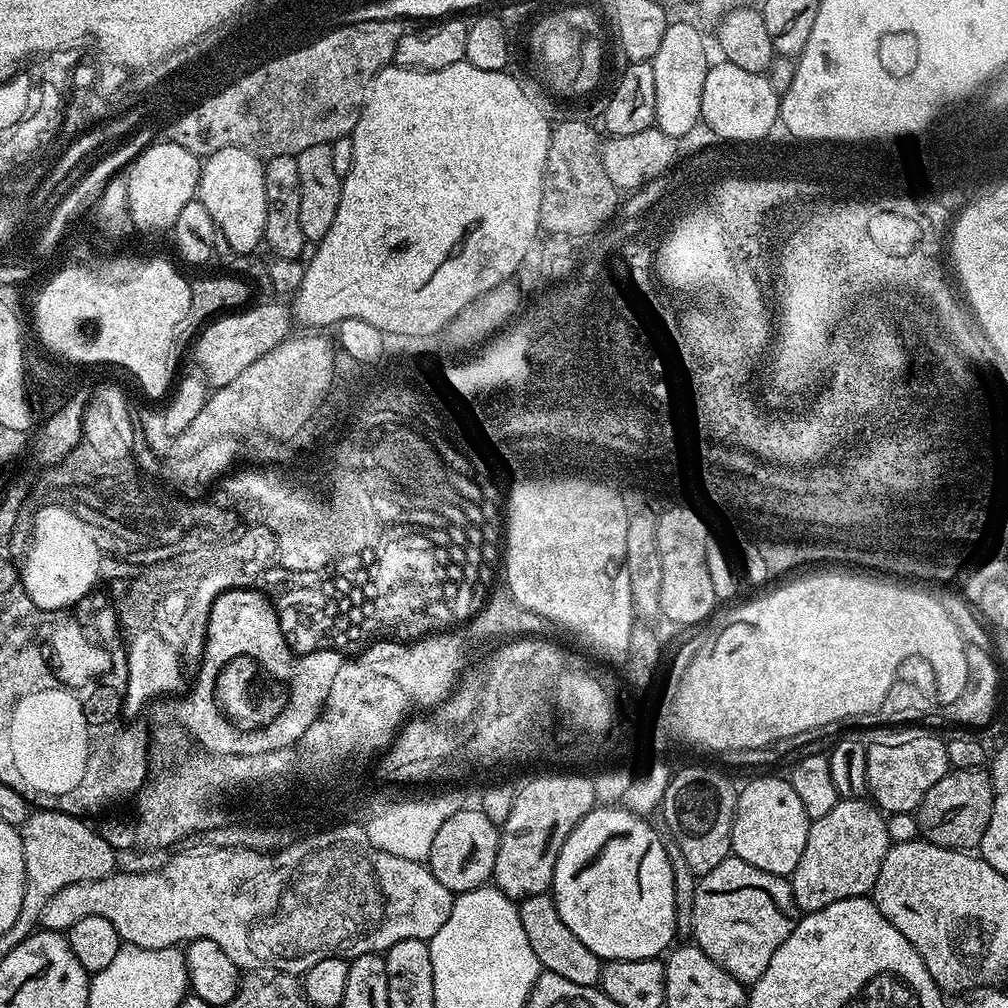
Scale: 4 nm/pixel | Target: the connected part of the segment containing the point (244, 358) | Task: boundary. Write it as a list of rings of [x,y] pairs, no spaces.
[[[284,302],[276,303],[280,304],[253,303],[243,310],[221,315],[199,333],[201,336],[196,340],[196,360],[200,363],[199,371],[213,389],[226,386],[241,374],[246,366],[253,365],[258,358],[270,354],[276,346],[289,339],[292,332],[290,330],[294,328],[289,305]]]

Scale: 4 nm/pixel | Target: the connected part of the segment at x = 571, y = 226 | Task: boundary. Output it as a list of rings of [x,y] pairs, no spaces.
[[[561,119],[556,124],[559,131],[552,140],[549,153],[543,223],[547,228],[555,229],[555,232],[582,233],[599,224],[604,216],[615,217],[622,196],[602,166],[601,137],[596,137],[596,132],[587,124],[587,119],[569,119]]]

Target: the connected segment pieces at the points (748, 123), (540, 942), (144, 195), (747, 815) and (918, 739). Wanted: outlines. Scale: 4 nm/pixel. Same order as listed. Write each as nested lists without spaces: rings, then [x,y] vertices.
[[[727,62],[713,63],[706,74],[706,86],[702,86],[702,106],[700,113],[708,116],[708,124],[716,127],[716,132],[724,132],[724,136],[760,136],[764,132],[767,124],[772,124],[772,111],[774,102],[772,101],[772,91],[768,84],[763,82],[763,75],[759,72],[742,70],[739,66],[734,66]]]
[[[548,892],[534,894],[519,901],[520,921],[522,930],[526,930],[526,939],[530,942],[530,950],[538,958],[541,969],[545,972],[558,974],[558,978],[566,978],[566,982],[574,982],[578,986],[597,987],[600,983],[600,969],[602,961],[599,956],[562,922],[556,904]]]
[[[153,142],[126,169],[128,178],[128,219],[148,232],[171,230],[182,206],[197,195],[201,157],[186,146]]]
[[[760,776],[739,789],[731,855],[742,858],[742,862],[750,862],[750,866],[758,866],[758,870],[766,870],[766,874],[791,877],[798,866],[798,858],[802,858],[802,850],[806,850],[809,827],[806,806],[802,806],[802,798],[794,794],[791,779]]]
[[[924,732],[921,736],[908,736],[897,744],[868,744],[866,772],[868,778],[867,795],[877,808],[885,814],[894,812],[915,813],[922,798],[930,791],[930,786],[949,772],[946,758],[946,743],[936,736]]]

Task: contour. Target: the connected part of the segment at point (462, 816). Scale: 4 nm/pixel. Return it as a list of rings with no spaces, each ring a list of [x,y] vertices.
[[[467,806],[451,815],[438,829],[427,858],[428,869],[453,894],[485,887],[492,880],[500,845],[500,828],[479,807]]]

